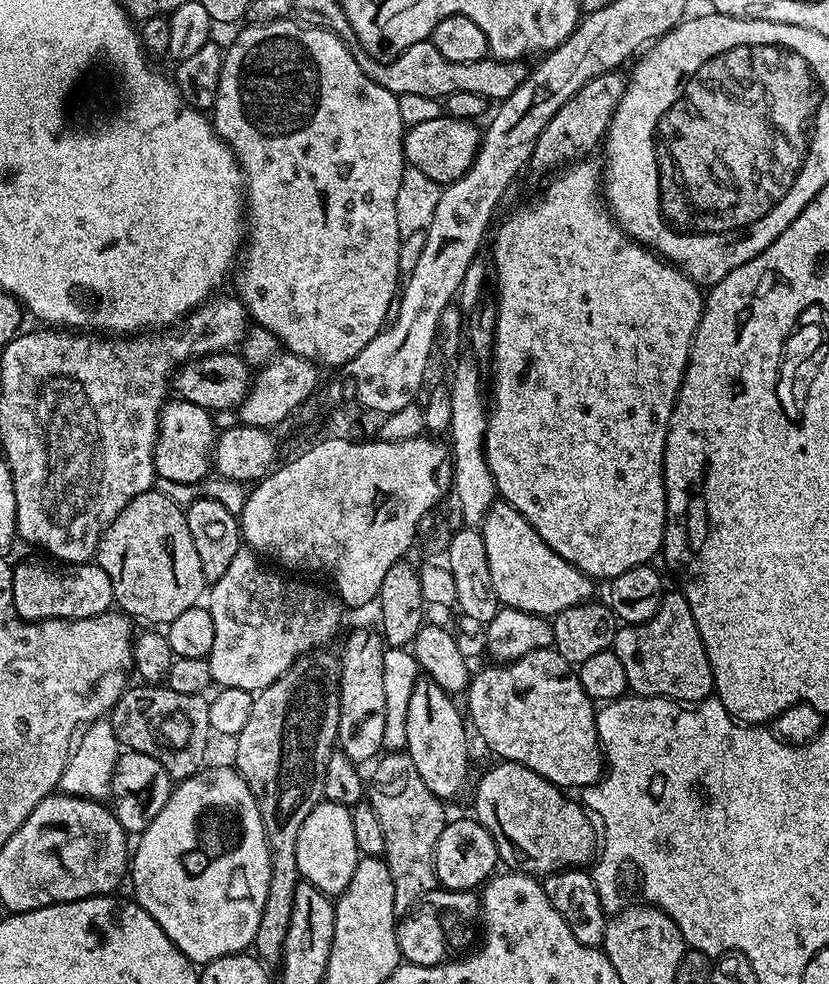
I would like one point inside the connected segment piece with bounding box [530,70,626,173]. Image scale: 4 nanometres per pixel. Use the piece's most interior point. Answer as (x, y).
(582, 123)

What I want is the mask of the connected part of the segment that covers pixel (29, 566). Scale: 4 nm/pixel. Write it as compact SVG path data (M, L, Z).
M41 557L28 558L13 567L11 597L23 620L85 620L104 615L113 607L113 587L99 564L65 564Z

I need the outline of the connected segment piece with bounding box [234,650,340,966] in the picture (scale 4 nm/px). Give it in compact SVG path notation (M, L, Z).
M313 650L307 652L304 656L300 656L290 666L290 670L286 670L286 674L282 674L273 684L261 688L259 692L255 693L252 709L250 710L250 718L246 718L246 726L242 726L240 733L234 737L234 744L236 744L234 767L250 786L250 790L256 799L256 805L260 808L260 817L262 818L262 826L266 834L270 866L272 867L270 870L270 890L266 890L266 906L262 906L262 918L258 921L258 934L256 935L256 943L254 945L255 955L268 966L275 965L279 961L280 955L284 953L286 930L290 930L290 914L294 914L294 890L302 882L302 877L298 870L298 854L296 853L298 830L302 830L302 822L306 822L306 814L310 814L310 810L314 810L314 806L319 804L323 797L326 762L332 756L338 744L336 735L338 734L338 718L340 717L340 661L335 651L333 653L324 651L328 650Z

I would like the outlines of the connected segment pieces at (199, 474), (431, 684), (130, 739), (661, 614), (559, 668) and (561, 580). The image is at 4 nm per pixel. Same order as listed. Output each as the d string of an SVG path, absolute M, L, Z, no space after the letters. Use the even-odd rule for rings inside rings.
M172 398L160 410L160 425L156 431L156 448L152 451L154 466L159 479L169 479L171 482L199 485L210 472L210 453L216 443L218 427L213 413L207 412L202 406L194 406L194 402L186 402L179 398Z
M421 678L417 680L414 690L410 694L410 702L406 706L406 734L404 735L404 748L408 757L414 762L414 770L422 774L422 782L426 782L428 789L439 800L451 801L451 796L456 796L464 788L468 780L468 732L465 717L456 709L456 704L449 693L442 690L442 686L433 680Z
M129 686L124 689L112 708L110 719L116 741L125 749L150 754L158 758L164 769L179 782L193 776L205 763L204 751L208 748L208 700L203 695L178 694L157 690L152 686Z
M679 590L665 591L658 606L658 614L654 614L654 618L641 624L624 624L617 627L614 651L618 654L618 662L622 662L622 670L626 670L629 689L635 695L665 696L668 700L677 702L699 702L713 695L712 671L706 646L702 642L702 634L698 634L694 614L690 614L690 606L684 593Z
M551 647L536 649L517 660L496 662L492 666L471 677L466 693L467 719L474 732L476 727L477 734L488 743L489 750L497 752L501 761L521 764L534 770L534 774L546 778L561 790L583 790L597 783L606 768L600 742L596 738L597 709L586 690L582 690L577 669Z
M497 502L484 515L479 532L486 544L490 579L499 603L505 608L517 608L532 615L555 618L570 606L589 603L593 599L593 577L579 572L566 562L543 540L537 532L507 502Z

